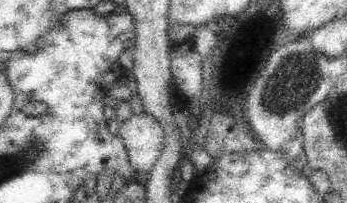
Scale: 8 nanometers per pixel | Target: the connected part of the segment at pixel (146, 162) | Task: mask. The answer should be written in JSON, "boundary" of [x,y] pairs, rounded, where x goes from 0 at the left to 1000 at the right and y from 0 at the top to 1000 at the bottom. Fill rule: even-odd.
{"boundary":[[[406,552],[349,606],[340,685],[357,700],[378,828],[429,857],[470,744],[476,670],[461,601]]]}

